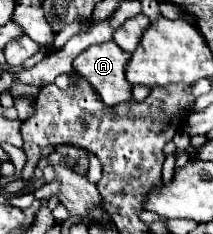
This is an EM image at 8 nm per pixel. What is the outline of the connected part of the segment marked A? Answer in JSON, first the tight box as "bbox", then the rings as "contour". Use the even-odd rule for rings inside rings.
{"bbox":[74,41,132,107],"contour":[[[114,41],[90,45],[74,59],[74,71],[96,89],[108,107],[114,107],[132,99],[132,85],[124,75],[128,59],[130,53],[124,53]]]}

